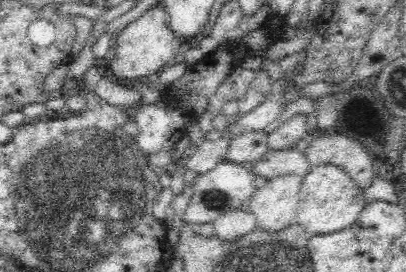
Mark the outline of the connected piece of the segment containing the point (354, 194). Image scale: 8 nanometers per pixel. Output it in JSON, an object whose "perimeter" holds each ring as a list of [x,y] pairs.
{"perimeter":[[[323,164],[312,167],[304,175],[299,192],[296,223],[303,226],[307,235],[335,233],[353,225],[367,205],[364,191],[338,165]]]}

